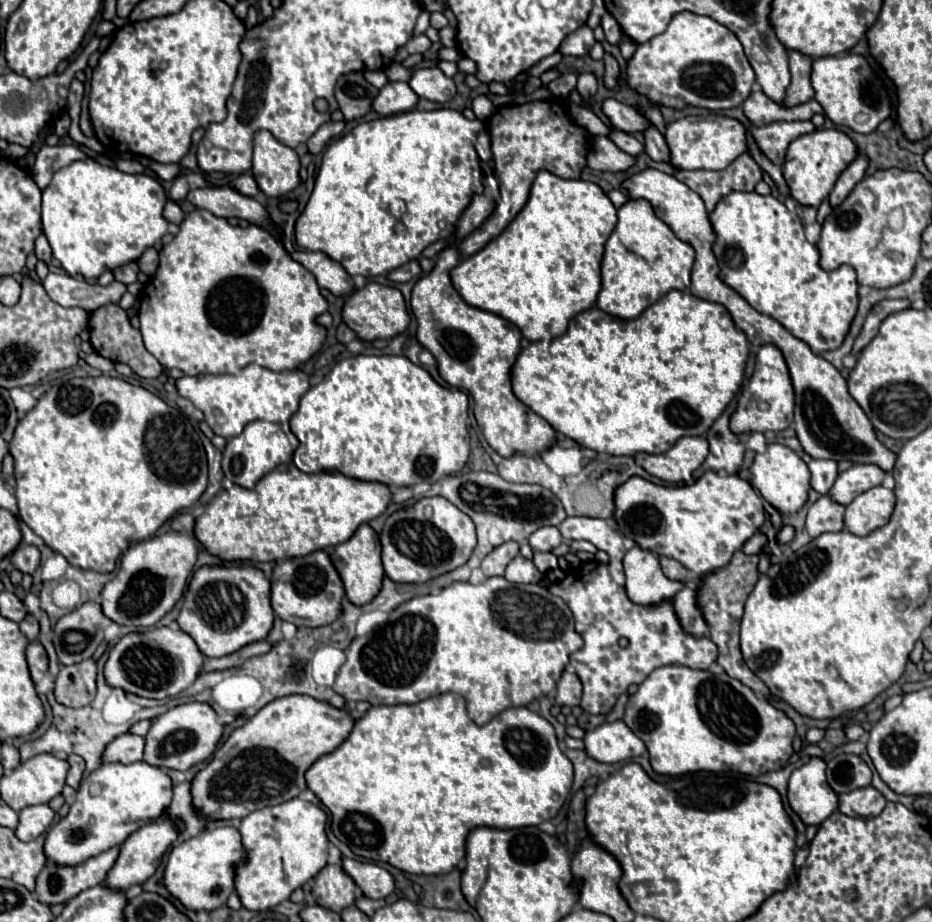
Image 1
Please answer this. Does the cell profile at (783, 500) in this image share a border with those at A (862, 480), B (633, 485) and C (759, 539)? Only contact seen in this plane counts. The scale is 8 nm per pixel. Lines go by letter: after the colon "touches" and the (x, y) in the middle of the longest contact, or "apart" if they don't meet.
A: apart
B: touches (756, 490)
C: apart

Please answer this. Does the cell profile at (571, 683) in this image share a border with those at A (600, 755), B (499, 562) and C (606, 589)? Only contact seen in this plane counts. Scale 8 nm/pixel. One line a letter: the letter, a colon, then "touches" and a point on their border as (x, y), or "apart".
A: apart
B: apart
C: touches (580, 682)

